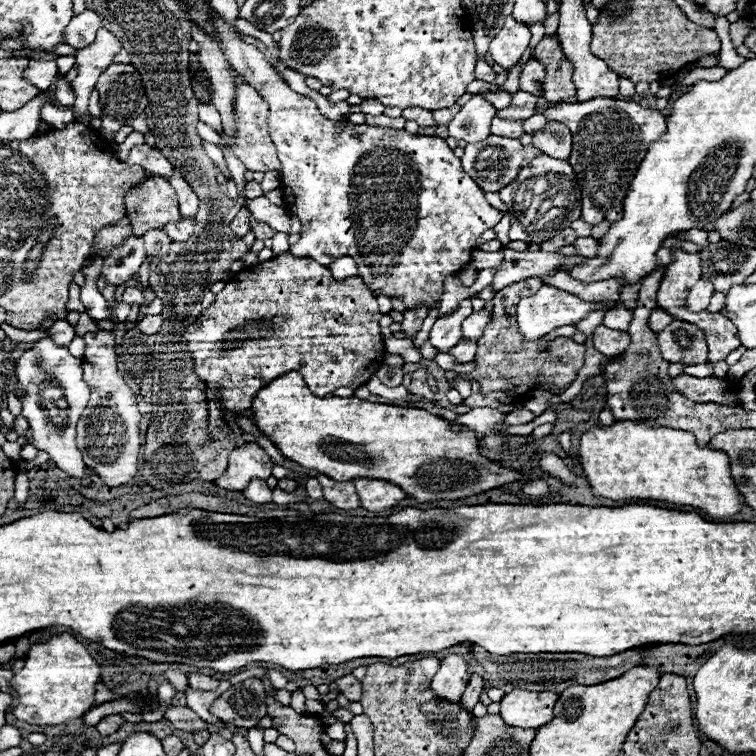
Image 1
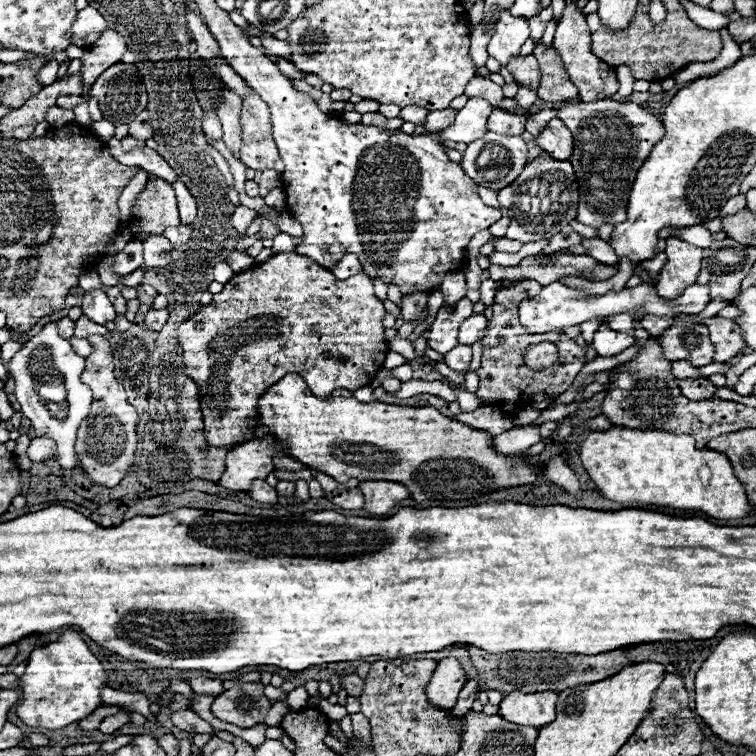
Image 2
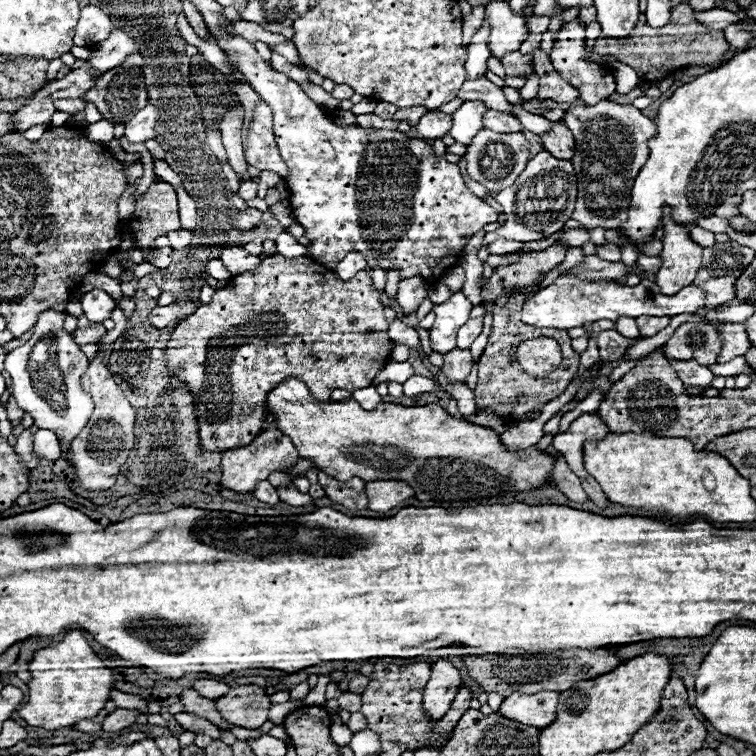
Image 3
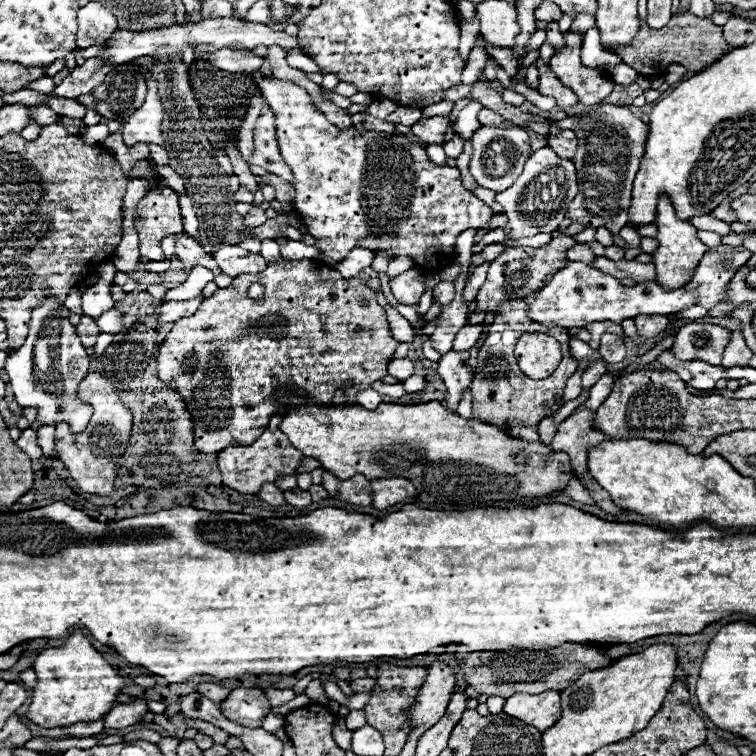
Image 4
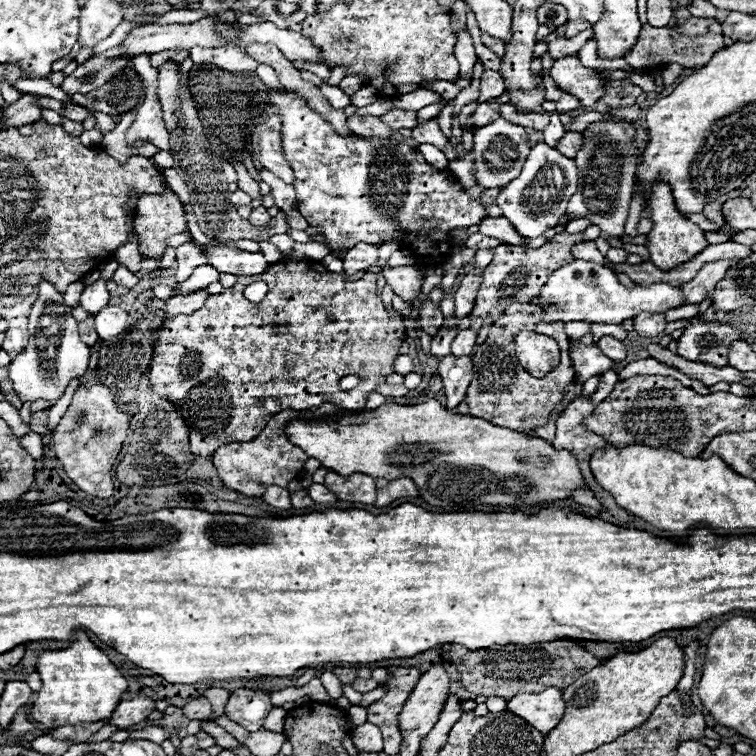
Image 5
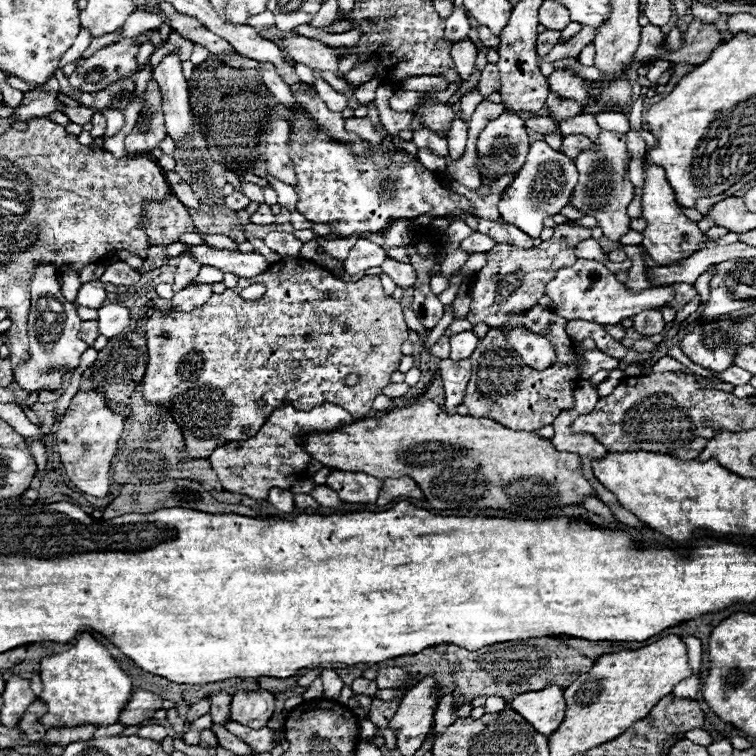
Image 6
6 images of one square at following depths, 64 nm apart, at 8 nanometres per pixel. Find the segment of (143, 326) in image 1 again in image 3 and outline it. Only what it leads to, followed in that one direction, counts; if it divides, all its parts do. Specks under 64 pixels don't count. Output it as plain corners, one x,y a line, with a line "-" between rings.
188,302
188,304
168,304
168,306
156,306
150,314
150,322
152,326
156,328
164,328
168,326
170,322
176,322
176,320
182,320
190,314
196,312
196,304
194,302

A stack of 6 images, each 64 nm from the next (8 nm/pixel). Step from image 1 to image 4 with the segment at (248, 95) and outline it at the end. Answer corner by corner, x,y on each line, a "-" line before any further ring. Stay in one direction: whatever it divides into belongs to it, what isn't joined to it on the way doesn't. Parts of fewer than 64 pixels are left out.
264,105
262,114
256,120
253,140
252,164
262,166
284,180
290,180
294,176
290,166
280,156
280,148
276,142
275,115
268,105

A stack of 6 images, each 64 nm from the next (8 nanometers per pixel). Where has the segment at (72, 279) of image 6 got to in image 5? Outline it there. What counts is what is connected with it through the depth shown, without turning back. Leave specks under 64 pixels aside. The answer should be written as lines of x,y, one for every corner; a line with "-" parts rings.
74,282
74,284
68,284
66,292
64,292
64,300
68,302
68,306
78,306
78,298
80,298
80,292
82,292
82,282

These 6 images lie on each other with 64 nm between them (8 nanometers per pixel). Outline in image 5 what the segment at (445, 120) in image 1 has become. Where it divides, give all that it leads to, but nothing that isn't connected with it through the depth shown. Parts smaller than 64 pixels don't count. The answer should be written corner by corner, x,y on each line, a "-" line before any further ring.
428,120
428,122
422,122
418,124
414,130
412,130
412,138
418,142
418,144
432,144
440,150
446,148
448,144
448,138
442,134
440,126
436,120

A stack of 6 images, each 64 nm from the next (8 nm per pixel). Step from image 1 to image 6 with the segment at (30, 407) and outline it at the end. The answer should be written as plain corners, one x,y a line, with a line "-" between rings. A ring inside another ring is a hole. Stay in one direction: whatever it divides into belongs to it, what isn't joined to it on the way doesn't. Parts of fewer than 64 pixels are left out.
40,262
36,266
36,270
32,274
32,282
30,282
30,294
32,294
32,306
30,306
30,318
28,318
30,360
20,364
14,370
14,378
20,384
20,388
24,388
28,392
40,392
46,386
52,386
52,390
58,390
62,386
62,376
68,370
78,368
80,356
88,348
88,344
78,338
78,330
80,330
82,320
78,316
76,304
68,302
62,296
54,264
-
56,366
62,366
62,370
56,374
50,374
50,370

